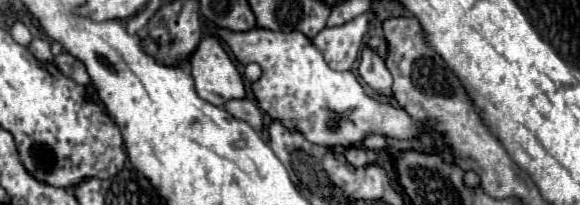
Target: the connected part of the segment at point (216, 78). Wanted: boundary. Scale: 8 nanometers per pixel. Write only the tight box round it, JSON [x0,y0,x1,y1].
[189,37,245,105]

